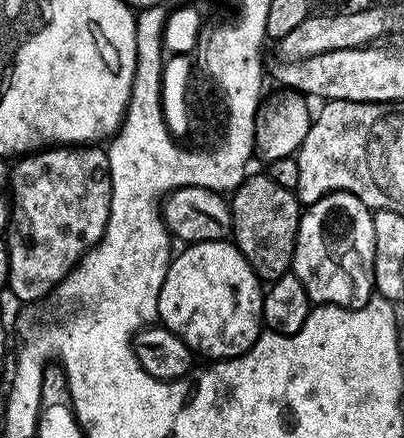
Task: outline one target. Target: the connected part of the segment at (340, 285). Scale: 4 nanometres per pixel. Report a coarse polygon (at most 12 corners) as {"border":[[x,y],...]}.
{"border":[[302,210],[291,269],[316,306],[373,296],[373,213]]}

